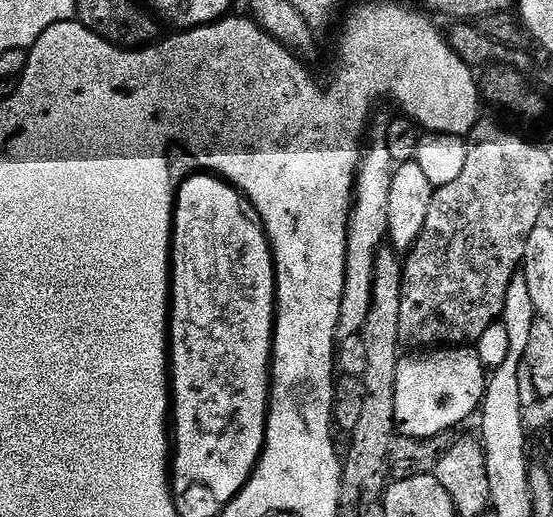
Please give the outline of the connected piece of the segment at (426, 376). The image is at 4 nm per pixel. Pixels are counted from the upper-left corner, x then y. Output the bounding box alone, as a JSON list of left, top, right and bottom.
[395,345,487,439]

